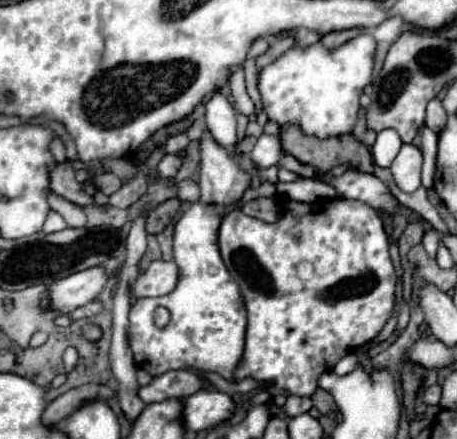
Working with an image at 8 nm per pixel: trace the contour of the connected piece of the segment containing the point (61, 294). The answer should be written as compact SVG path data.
M91 267L85 271L73 273L61 281L55 281L49 285L51 307L61 313L81 307L103 291L107 279L109 277L105 275L105 271L101 271L101 267Z

